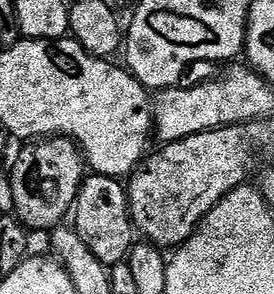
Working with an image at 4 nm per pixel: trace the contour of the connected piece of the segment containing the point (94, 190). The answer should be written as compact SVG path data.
M99 173L88 175L79 188L73 209L73 227L78 236L98 260L108 268L126 261L135 242L135 227L131 221L126 185L116 177Z

